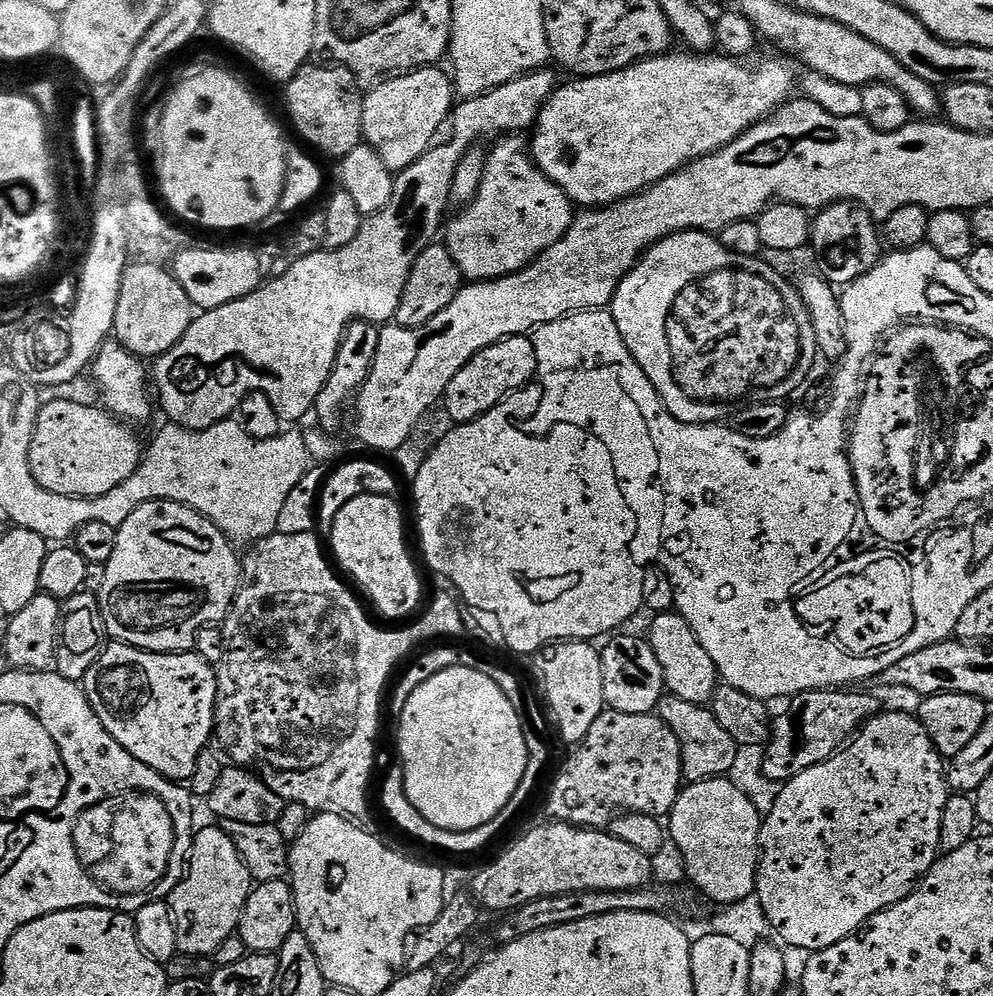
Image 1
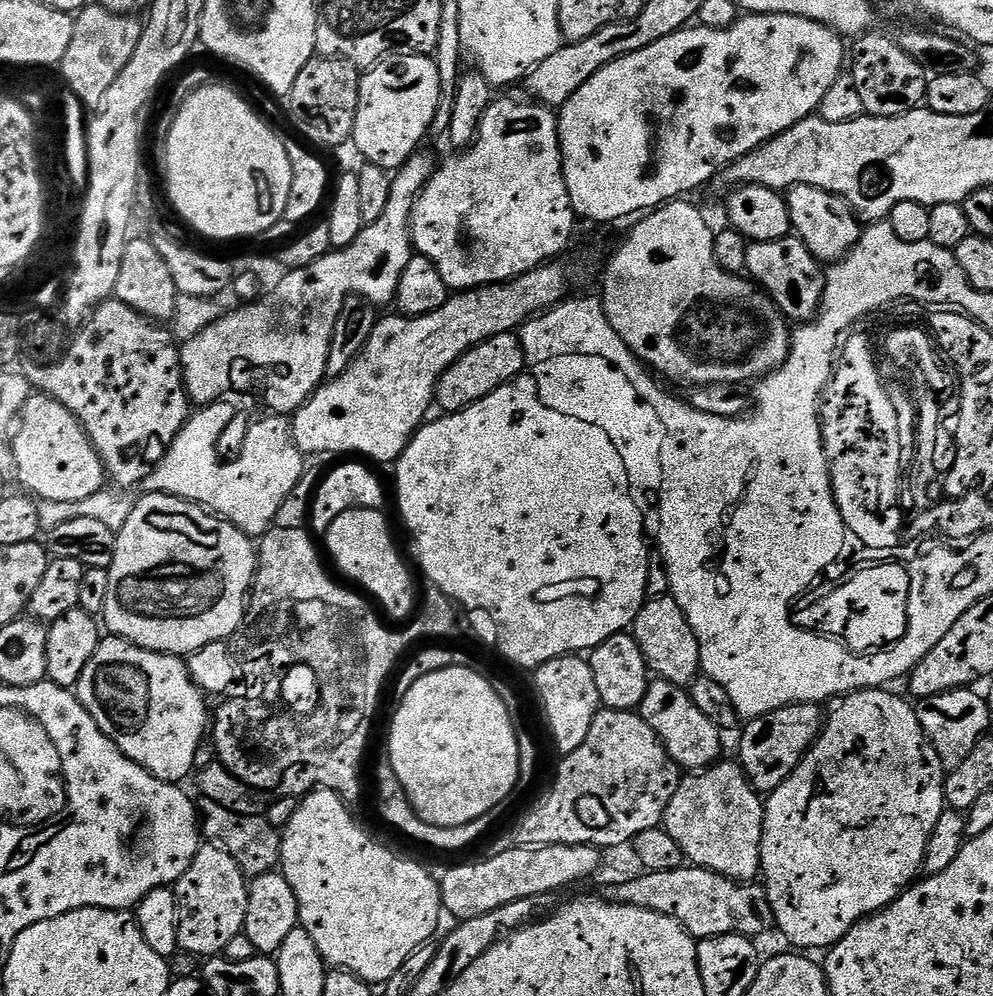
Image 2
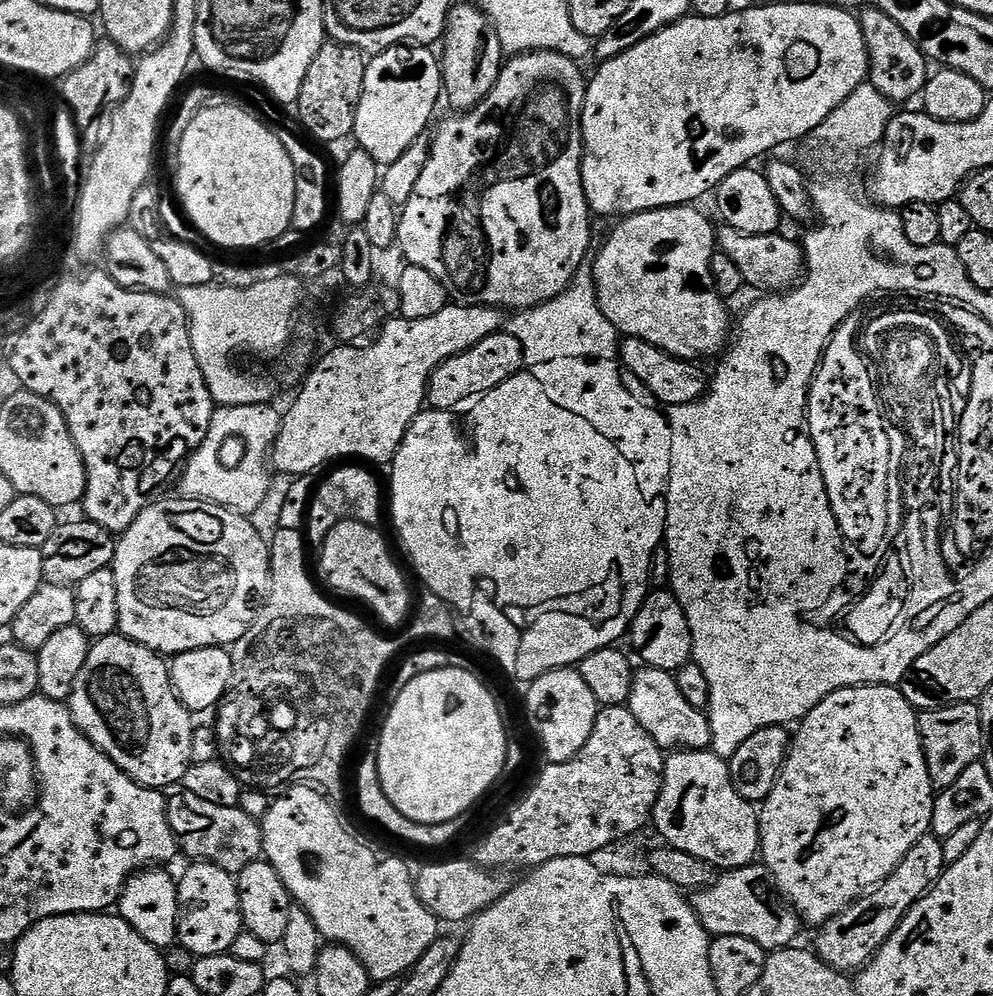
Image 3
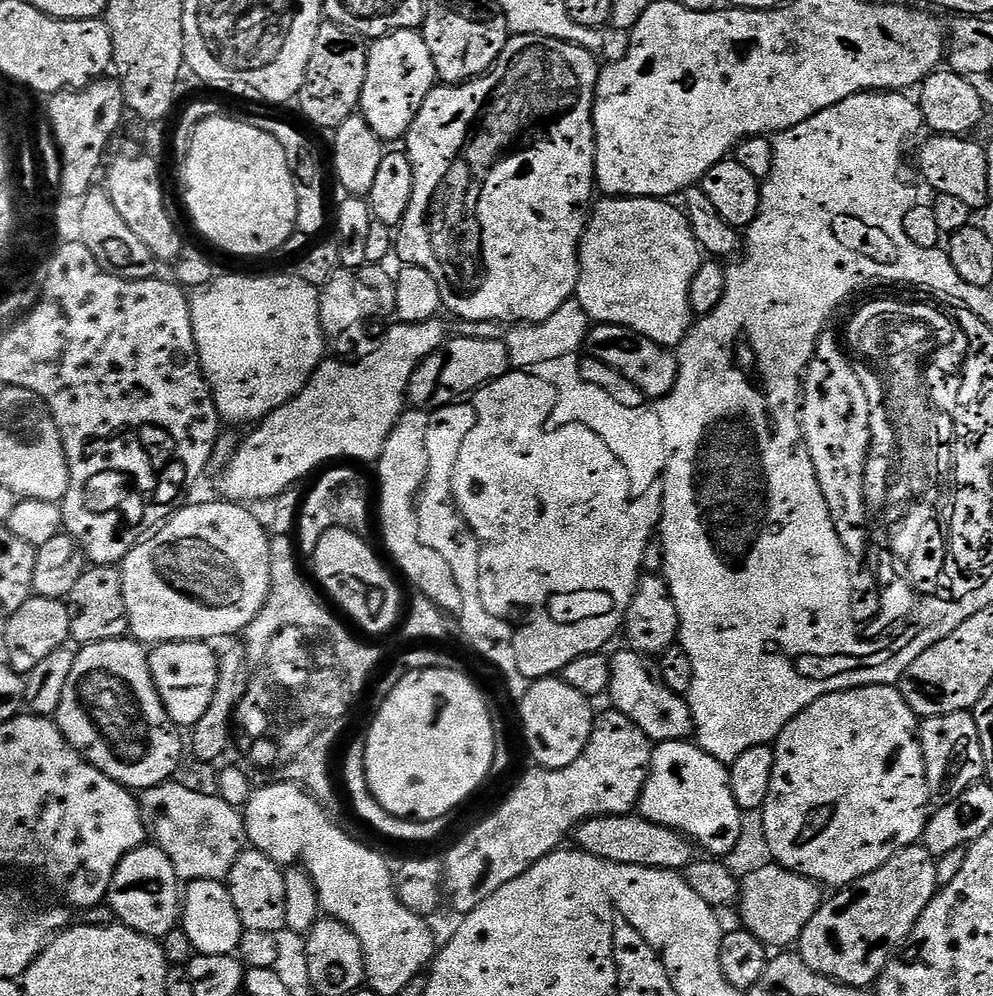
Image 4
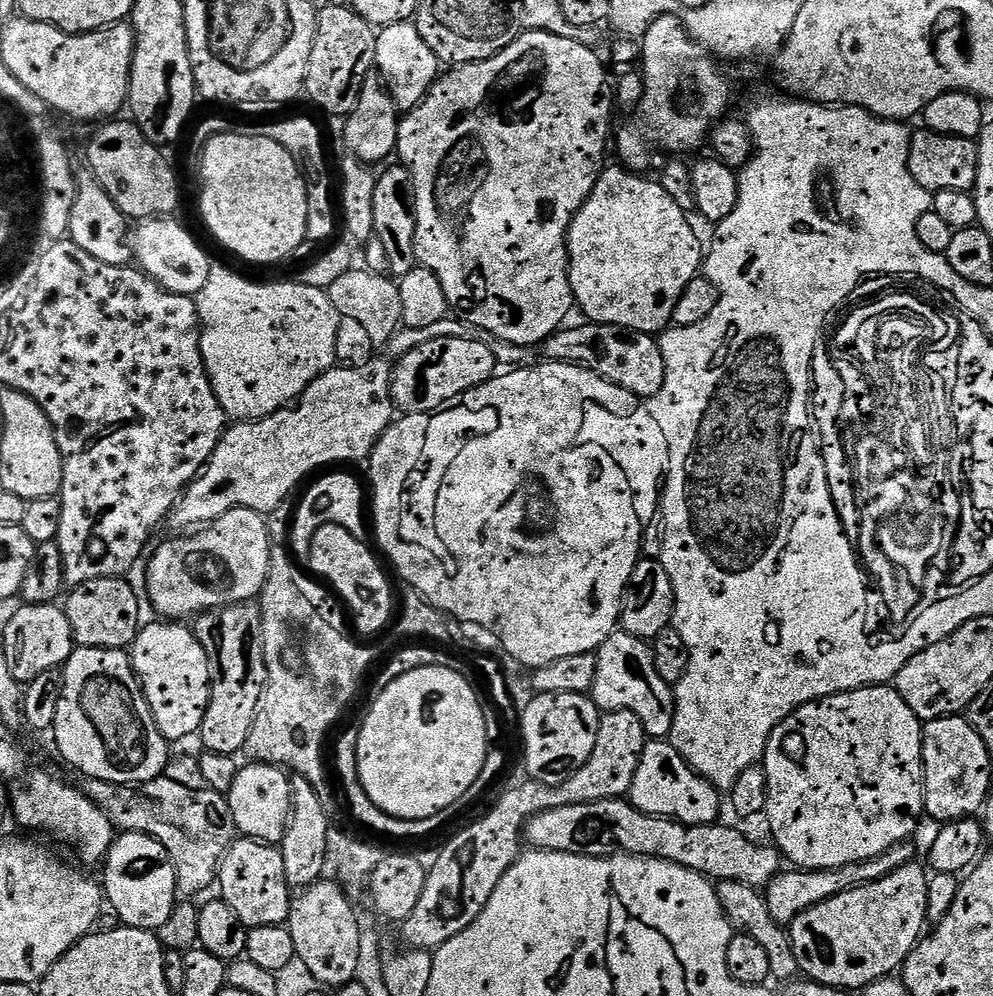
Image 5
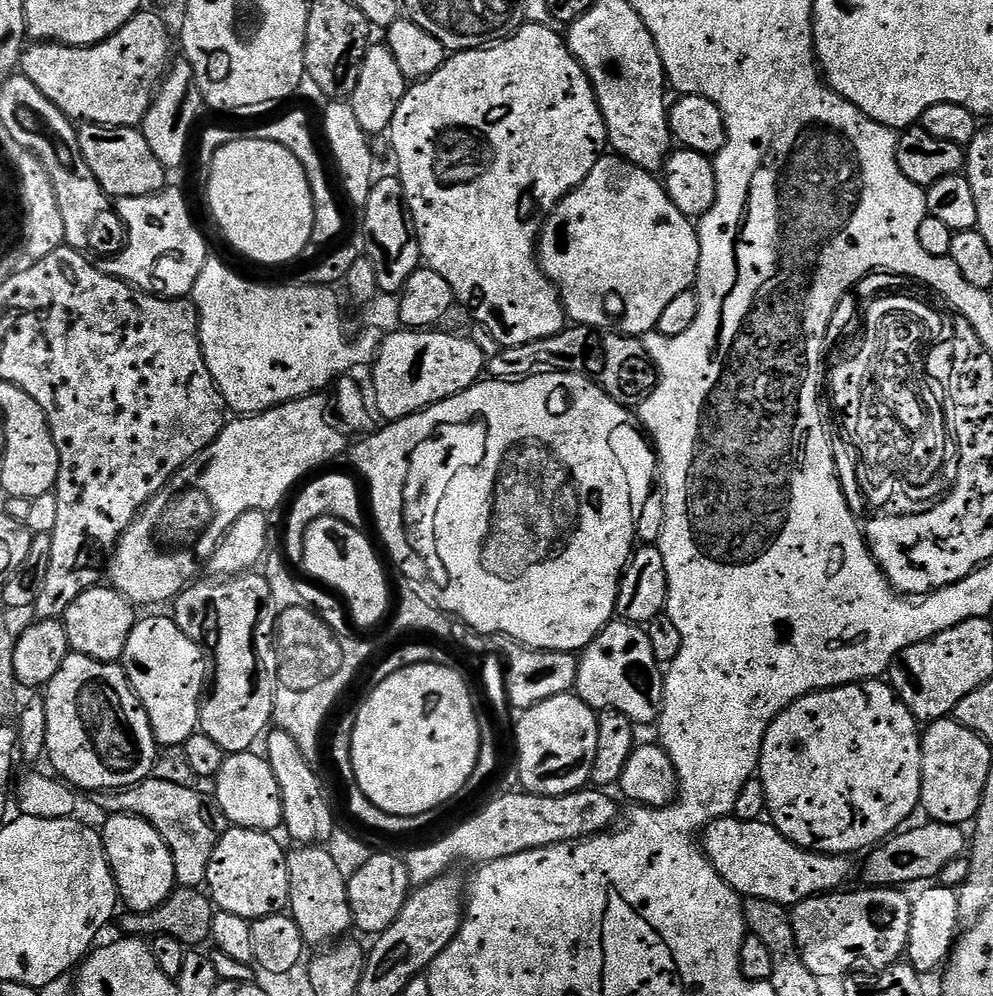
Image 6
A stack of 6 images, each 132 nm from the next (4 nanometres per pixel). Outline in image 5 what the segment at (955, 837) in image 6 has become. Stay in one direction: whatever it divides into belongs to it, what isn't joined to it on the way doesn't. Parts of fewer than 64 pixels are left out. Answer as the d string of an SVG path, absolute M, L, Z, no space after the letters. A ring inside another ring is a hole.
M912 842L890 846L881 856L863 860L860 864L851 864L841 868L818 868L815 870L787 870L781 871L766 885L766 899L770 906L770 914L780 924L788 926L798 919L806 910L834 898L851 888L881 880L886 874L898 870L902 866L913 863L917 859L916 848Z

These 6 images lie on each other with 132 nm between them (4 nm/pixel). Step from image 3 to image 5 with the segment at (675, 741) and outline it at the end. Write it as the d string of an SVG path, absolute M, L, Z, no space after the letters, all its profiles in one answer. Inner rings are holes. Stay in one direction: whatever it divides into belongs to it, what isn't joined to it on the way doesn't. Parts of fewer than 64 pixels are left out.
M617 630L610 638L606 638L604 645L596 649L595 653L598 672L594 674L594 686L590 695L601 713L630 710L638 714L645 737L671 737L676 709L674 688L662 682L658 670L654 670L651 647L626 631Z

